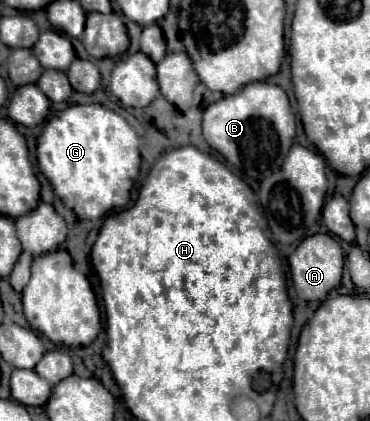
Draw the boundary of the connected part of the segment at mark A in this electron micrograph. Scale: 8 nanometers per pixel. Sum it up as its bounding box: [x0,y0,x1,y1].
[290,233,345,301]

